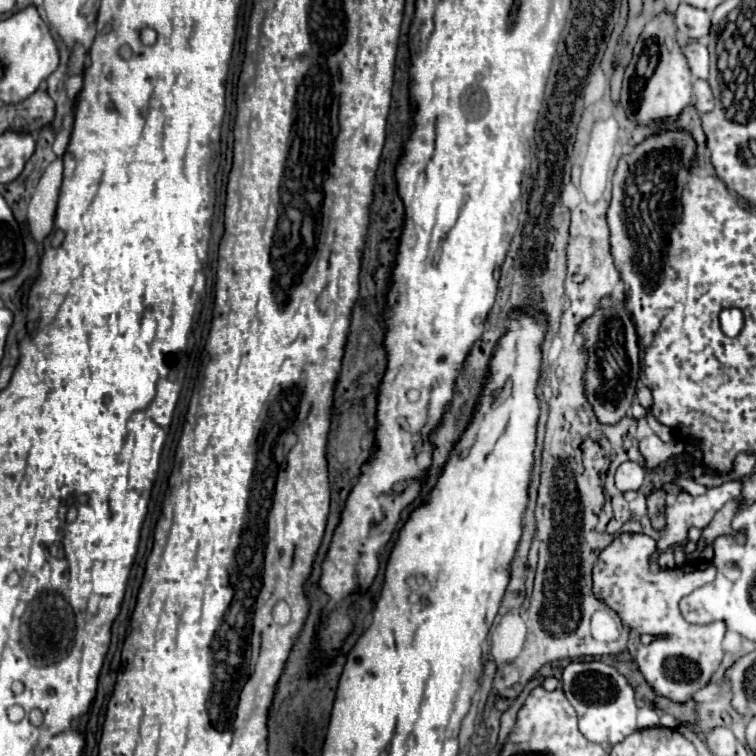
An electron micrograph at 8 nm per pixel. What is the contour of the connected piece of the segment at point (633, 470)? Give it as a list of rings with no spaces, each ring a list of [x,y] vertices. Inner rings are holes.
[[[624,462],[616,470],[616,488],[626,490],[638,490],[644,482],[644,468],[636,462]]]

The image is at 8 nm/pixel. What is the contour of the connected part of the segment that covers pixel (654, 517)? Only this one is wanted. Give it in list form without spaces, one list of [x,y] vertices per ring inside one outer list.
[[[652,490],[648,494],[648,516],[652,520],[652,526],[656,530],[664,528],[664,508],[666,508],[666,492],[664,490]]]

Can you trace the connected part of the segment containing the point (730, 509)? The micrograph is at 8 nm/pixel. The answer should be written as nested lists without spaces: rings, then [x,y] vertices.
[[[730,502],[730,504],[726,504],[726,506],[714,516],[714,520],[710,522],[710,526],[702,532],[702,538],[704,538],[706,542],[712,542],[716,536],[730,532],[730,520],[732,520],[732,516],[734,516],[734,508],[736,508],[736,504]]]

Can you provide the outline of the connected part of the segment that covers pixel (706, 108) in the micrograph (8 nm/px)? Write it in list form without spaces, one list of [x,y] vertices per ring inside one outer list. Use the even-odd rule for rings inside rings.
[[[696,80],[694,82],[694,106],[698,108],[698,112],[710,112],[714,108],[714,100],[712,100],[712,90],[708,88],[706,80]]]

